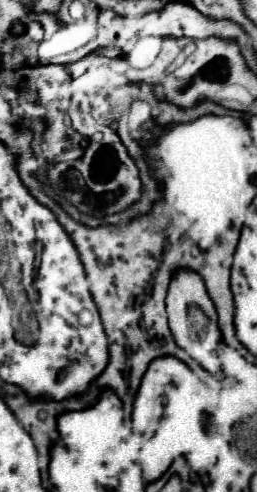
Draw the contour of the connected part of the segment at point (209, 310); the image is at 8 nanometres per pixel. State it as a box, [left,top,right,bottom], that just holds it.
[167,270,223,360]

